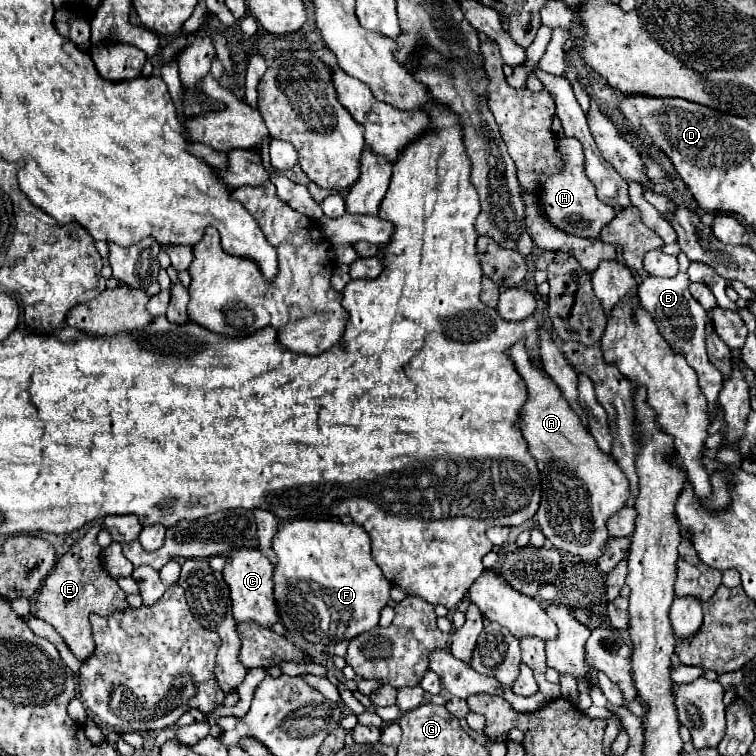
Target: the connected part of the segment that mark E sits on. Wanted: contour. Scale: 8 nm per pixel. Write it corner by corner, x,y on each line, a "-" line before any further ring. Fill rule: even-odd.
93,526
67,554
59,558
55,570
45,578
43,586
39,588
33,606
33,614
57,630
57,634
65,640
77,660
87,660
95,648
89,614
95,612
99,616
109,616
117,610
129,608
127,594
119,588
117,580
113,580
101,564
101,548
95,540
101,528
103,526

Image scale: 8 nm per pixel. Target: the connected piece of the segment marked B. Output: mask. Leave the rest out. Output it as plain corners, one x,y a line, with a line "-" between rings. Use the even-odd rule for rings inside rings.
679,272
673,278
657,278
657,276
647,276
639,284
639,302
641,306
649,312
649,316
657,322
657,328
661,336
669,342
669,346
681,354
689,366
697,372
699,376
699,386
709,402
709,416
713,416
717,396
721,392
721,374
719,370
709,362
707,352
705,352
705,326
707,326
707,310
701,308
701,304
691,296
689,292
689,276

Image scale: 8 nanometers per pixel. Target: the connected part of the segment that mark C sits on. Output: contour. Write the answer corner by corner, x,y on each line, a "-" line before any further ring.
239,548
229,552
227,564
223,568
223,578
231,592
235,622
255,622
263,628
271,628
275,622
279,622
273,596
273,566
257,548

